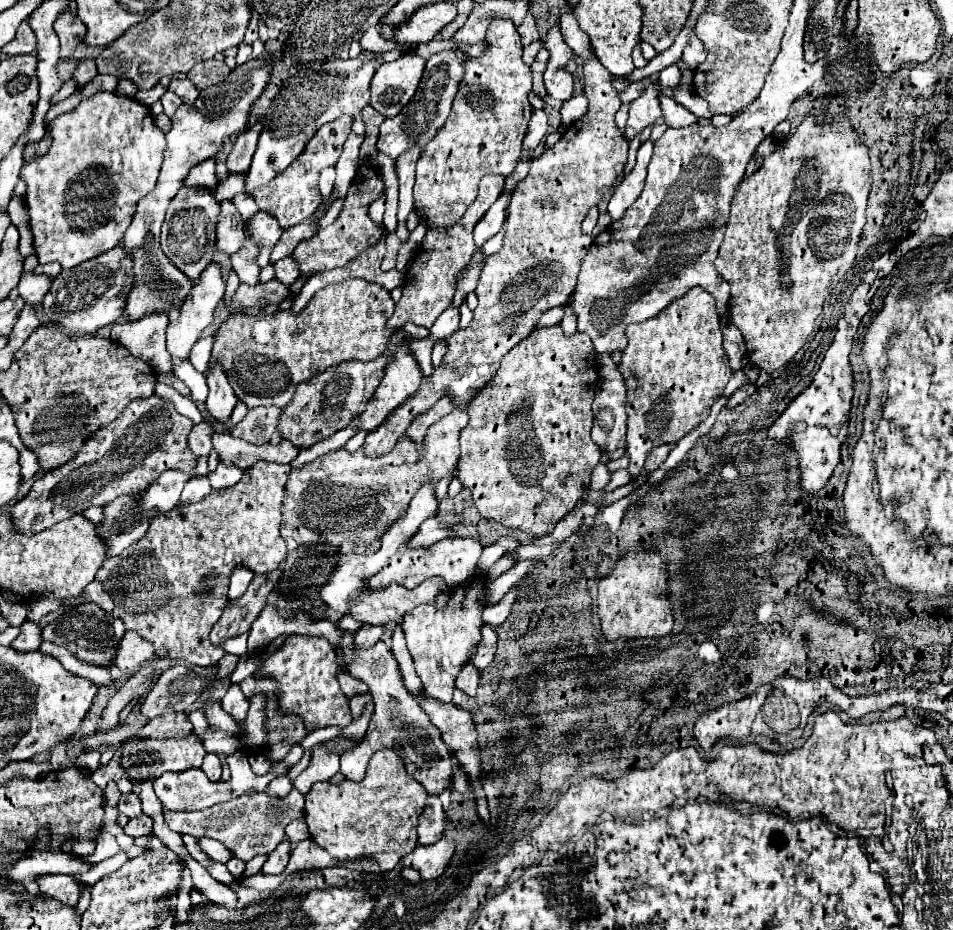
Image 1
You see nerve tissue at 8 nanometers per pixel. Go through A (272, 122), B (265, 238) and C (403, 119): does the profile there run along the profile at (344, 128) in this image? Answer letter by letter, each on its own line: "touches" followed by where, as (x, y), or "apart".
A: touches (302, 151)
B: touches (274, 218)
C: apart

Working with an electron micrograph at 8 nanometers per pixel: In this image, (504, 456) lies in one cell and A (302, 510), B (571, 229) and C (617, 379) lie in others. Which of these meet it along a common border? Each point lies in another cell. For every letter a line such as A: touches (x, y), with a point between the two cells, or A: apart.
A: touches (458, 441)
B: touches (499, 366)
C: touches (592, 411)

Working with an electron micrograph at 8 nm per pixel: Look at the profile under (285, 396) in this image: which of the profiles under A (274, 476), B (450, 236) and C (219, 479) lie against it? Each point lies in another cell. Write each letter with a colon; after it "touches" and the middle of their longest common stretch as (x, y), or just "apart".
A: apart
B: touches (390, 317)
C: apart

